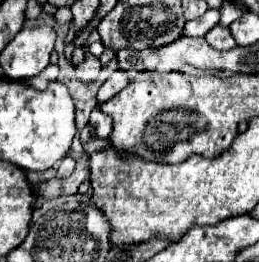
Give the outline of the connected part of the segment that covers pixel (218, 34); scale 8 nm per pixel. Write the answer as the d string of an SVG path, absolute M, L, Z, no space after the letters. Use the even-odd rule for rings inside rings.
M216 25L214 29L210 29L210 31L206 33L206 41L208 41L214 49L218 49L218 51L226 51L226 49L236 47L236 41L234 41L230 29L228 29L228 27L222 27L222 25Z

